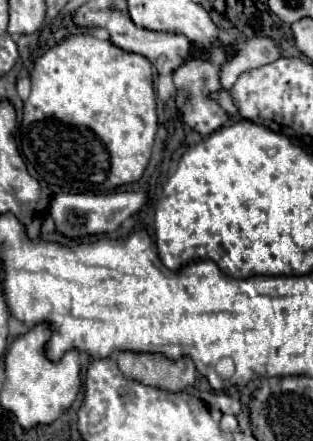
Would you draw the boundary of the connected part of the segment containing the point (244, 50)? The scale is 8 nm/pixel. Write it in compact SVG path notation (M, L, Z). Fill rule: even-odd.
M251 38L245 44L239 44L239 54L231 60L225 60L225 54L221 48L213 48L207 56L217 62L223 64L223 74L221 74L221 84L227 92L231 92L235 80L249 70L255 70L259 66L265 66L273 60L279 58L279 48L271 38Z

